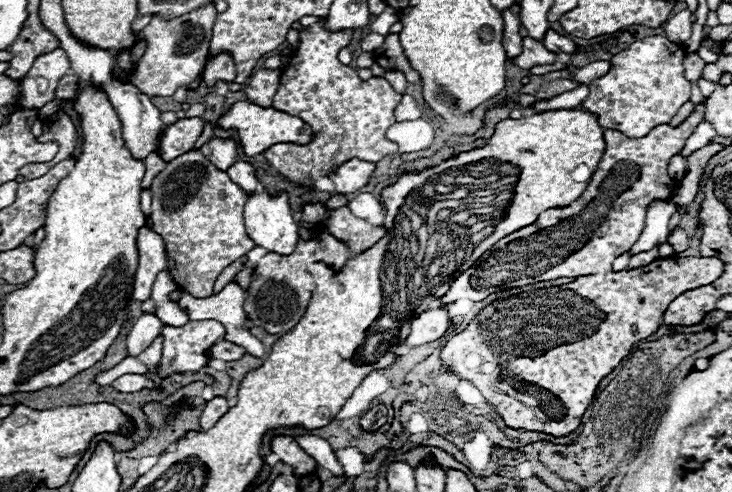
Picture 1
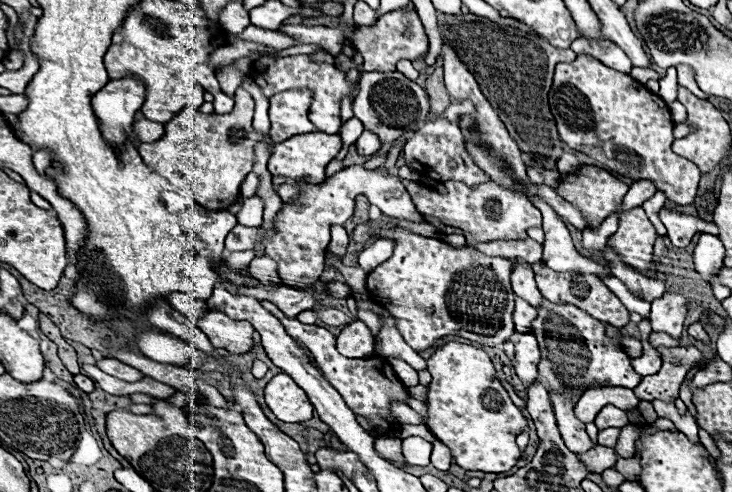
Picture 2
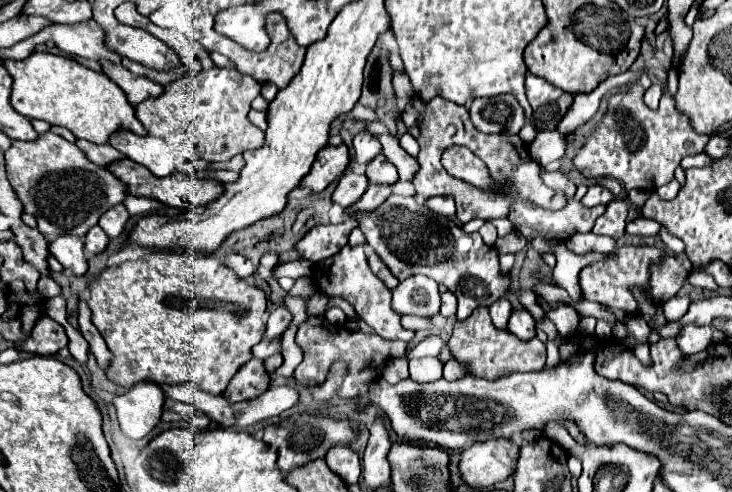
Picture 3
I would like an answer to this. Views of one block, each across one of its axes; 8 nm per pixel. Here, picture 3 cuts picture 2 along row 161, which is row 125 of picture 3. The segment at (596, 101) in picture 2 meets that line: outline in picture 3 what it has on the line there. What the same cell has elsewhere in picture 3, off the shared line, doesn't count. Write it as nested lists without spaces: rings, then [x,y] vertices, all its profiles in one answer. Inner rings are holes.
[[[634,82],[626,92],[608,98],[606,114],[576,152],[572,164],[584,178],[614,178],[622,182],[626,190],[638,188],[644,192],[656,192],[656,188],[674,178],[680,160],[704,152],[708,140],[710,136],[696,134],[688,120],[676,112],[670,94],[662,96],[656,110],[650,110],[642,100],[642,86]]]

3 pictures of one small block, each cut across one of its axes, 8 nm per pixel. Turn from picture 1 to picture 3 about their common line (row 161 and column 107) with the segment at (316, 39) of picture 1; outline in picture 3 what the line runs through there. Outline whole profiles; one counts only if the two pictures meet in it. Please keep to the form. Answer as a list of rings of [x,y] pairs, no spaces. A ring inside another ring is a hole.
[[[158,252],[144,256],[140,260],[126,260],[116,266],[104,268],[88,282],[88,306],[92,310],[92,324],[98,328],[106,340],[112,360],[104,370],[106,378],[118,386],[130,388],[138,382],[152,384],[186,384],[196,382],[208,394],[222,394],[252,354],[250,348],[262,340],[264,334],[264,312],[266,312],[266,294],[234,276],[234,272],[220,266],[206,268],[206,280],[202,278],[200,260],[188,254],[168,254]]]

